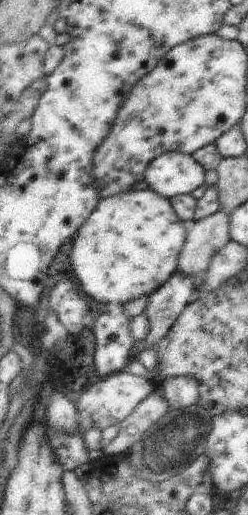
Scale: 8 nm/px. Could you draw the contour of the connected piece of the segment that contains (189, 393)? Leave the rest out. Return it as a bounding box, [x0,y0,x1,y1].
[164,375,201,409]

